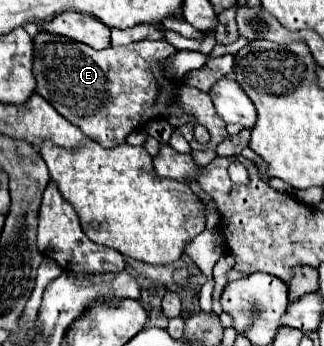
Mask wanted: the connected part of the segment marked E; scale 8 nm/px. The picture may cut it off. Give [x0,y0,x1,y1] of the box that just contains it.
[32,30,228,150]

